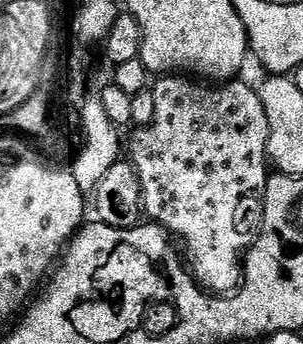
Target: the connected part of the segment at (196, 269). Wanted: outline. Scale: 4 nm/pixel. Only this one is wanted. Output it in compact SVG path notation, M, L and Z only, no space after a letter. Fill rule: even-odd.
M163 75L158 78L159 81L156 83L154 82L153 85L153 92L155 95L155 102L157 103L157 111L155 112L155 120L151 122L149 125L144 125L142 127L136 128L134 131L136 132L135 134L132 135L131 137L131 154L129 154L129 160L132 165L134 165L135 170L137 171L139 175L139 182L141 183L142 191L143 191L143 207L142 207L142 212L144 214L147 213L152 222L156 225L162 225L164 229L167 230L168 233L174 235L180 242L181 240L184 241L185 244L187 244L187 253L186 256L189 258L189 265L190 268L193 270L193 276L196 281L199 282L200 286L202 288L210 291L212 294L215 295L230 295L236 290L238 290L242 279L243 279L243 258L247 252L248 249L250 249L252 243L254 243L256 237L259 236L259 229L260 227L263 226L263 203L260 197L260 194L263 192L263 188L267 186L267 179L269 176L269 119L265 115L265 107L261 103L261 99L259 98L259 89L256 88L256 86L251 86L251 85L246 85L245 82L243 82L243 79L232 79L226 83L220 84L218 87L212 87L210 84L207 83L199 83L203 85L194 85L193 82L191 81L186 81L191 80L188 79L186 76L183 75Z

